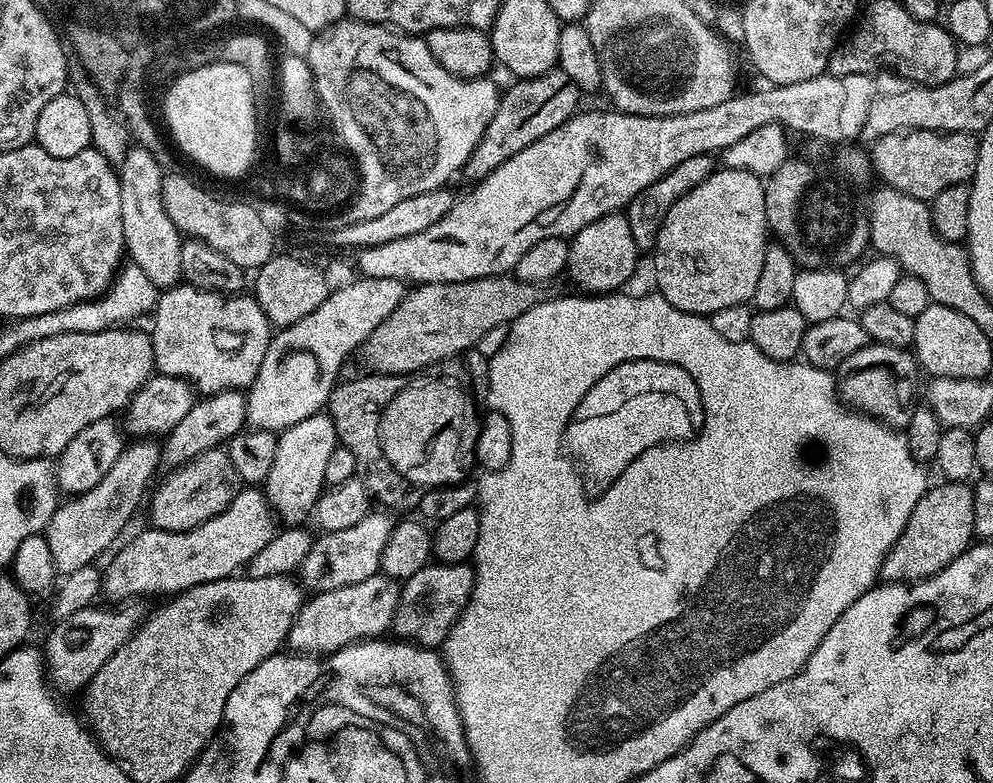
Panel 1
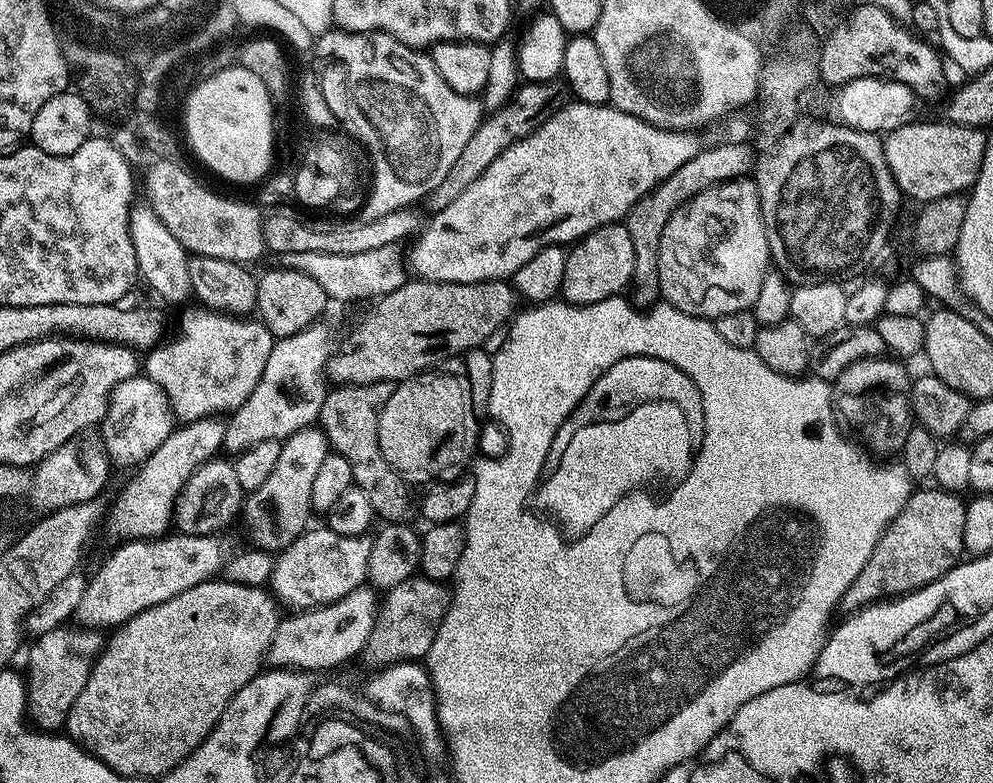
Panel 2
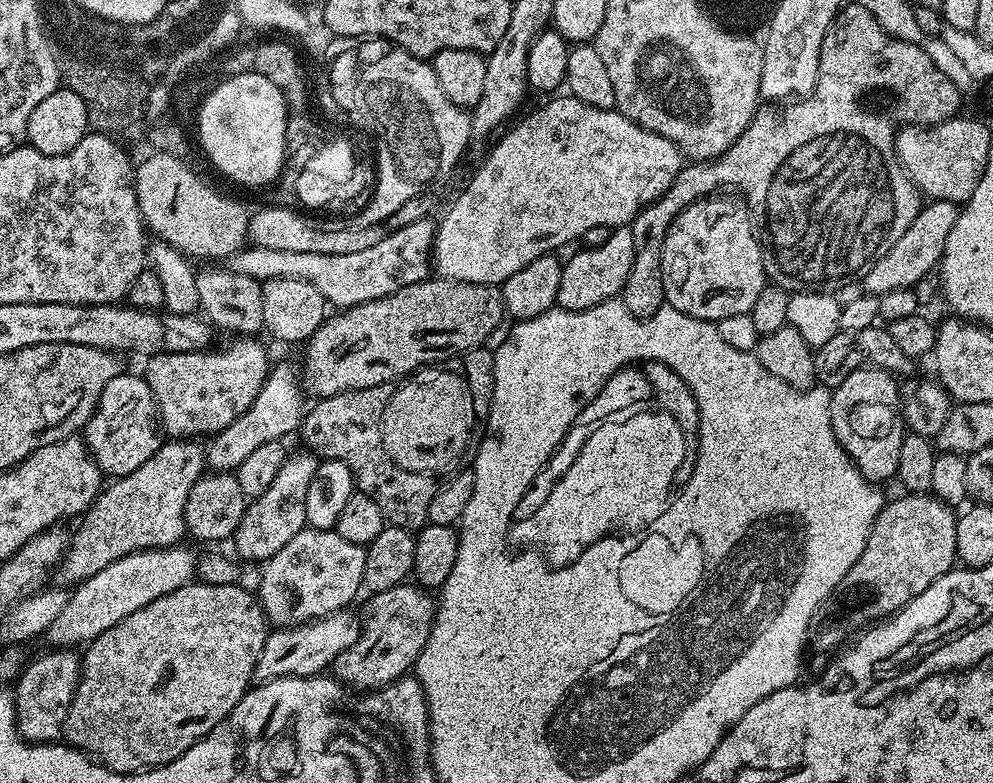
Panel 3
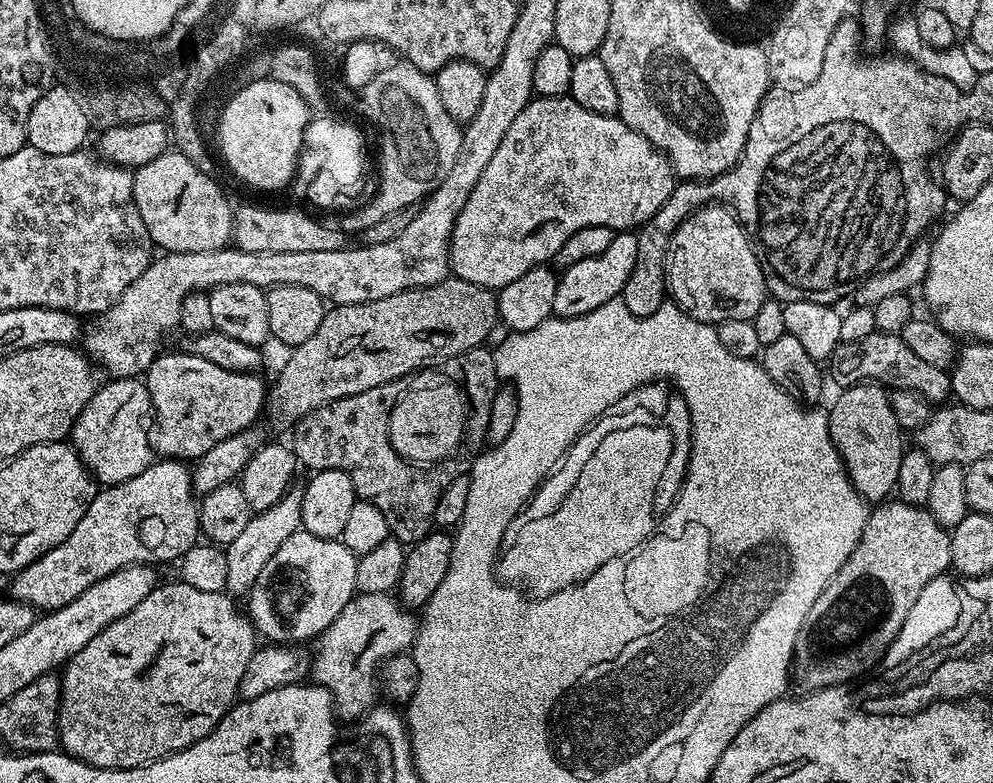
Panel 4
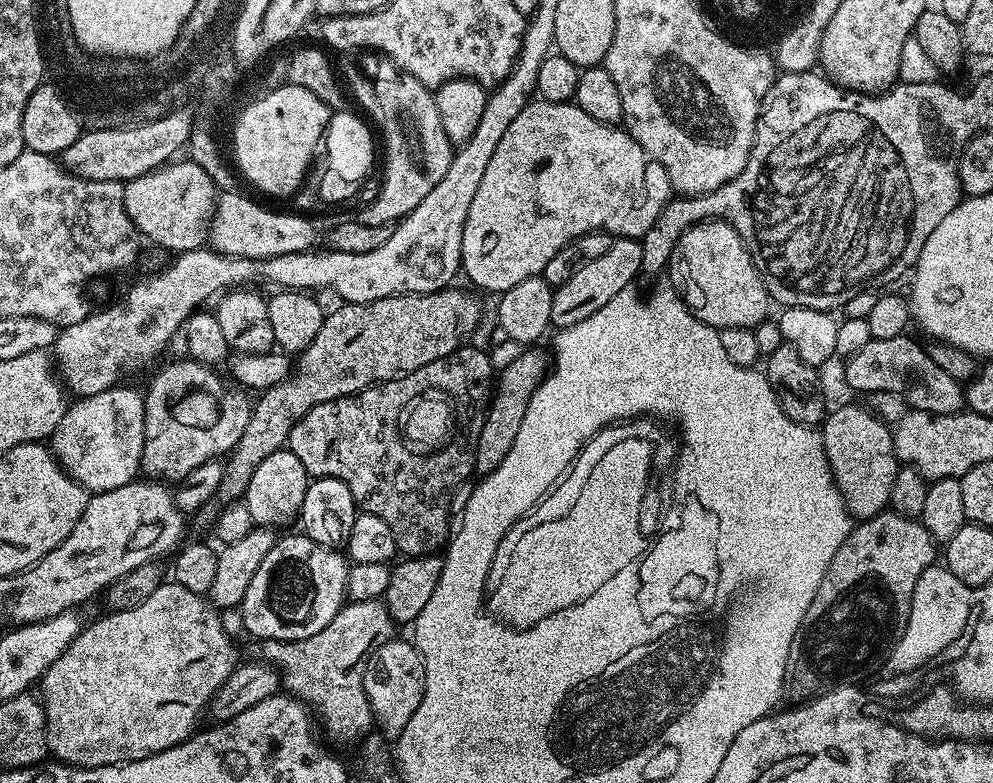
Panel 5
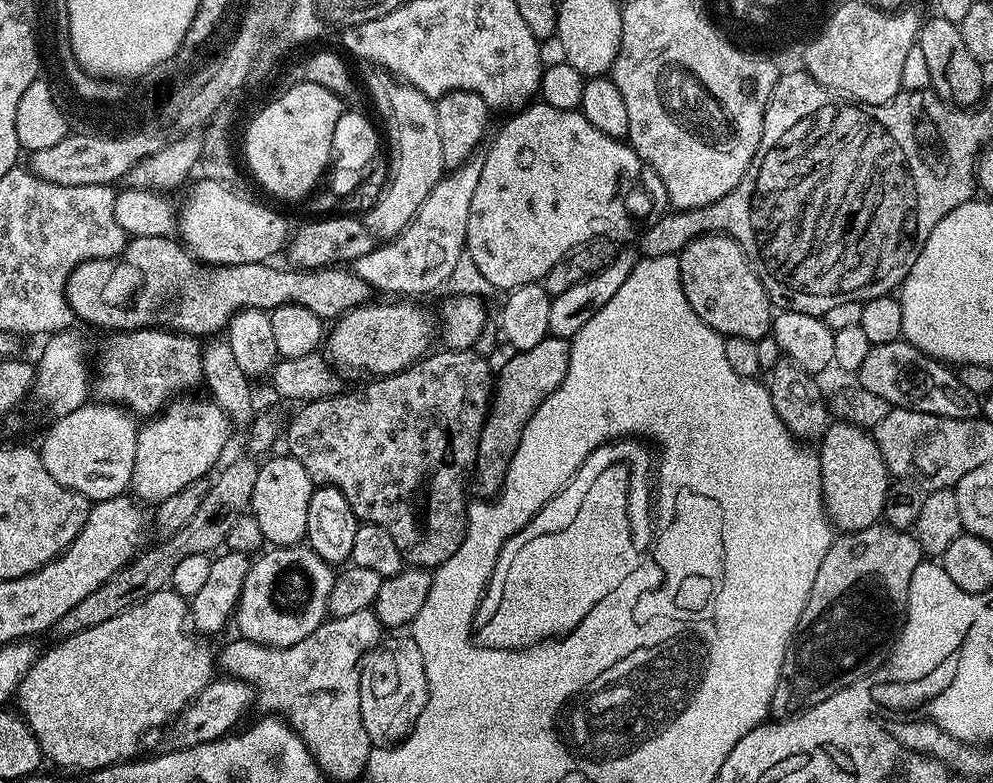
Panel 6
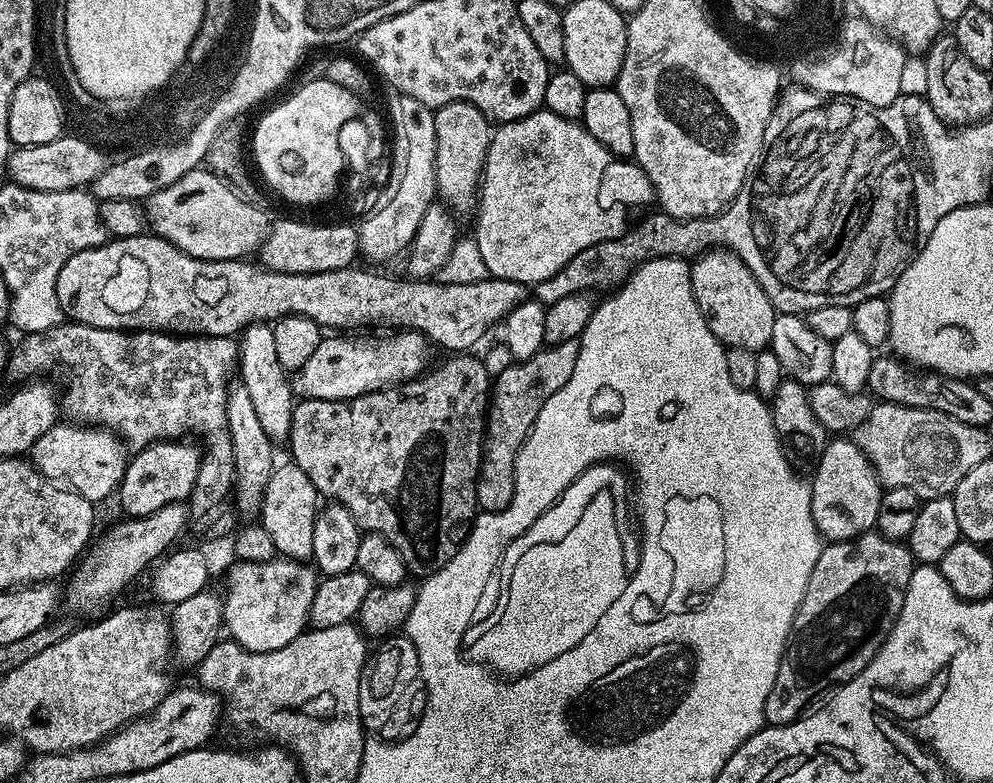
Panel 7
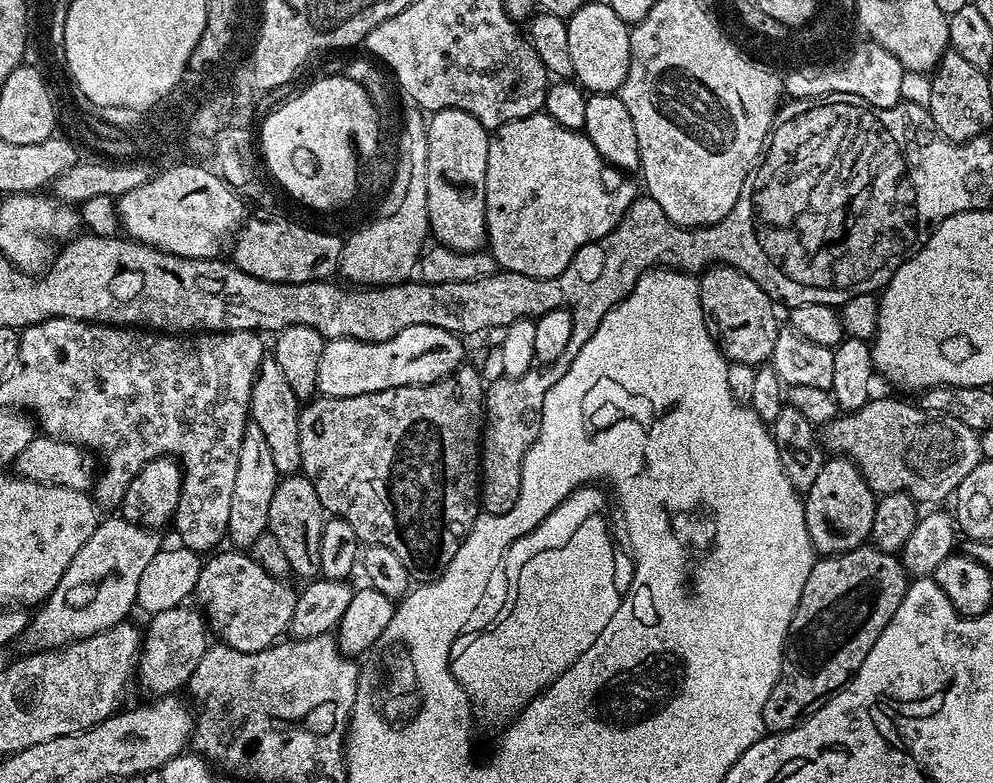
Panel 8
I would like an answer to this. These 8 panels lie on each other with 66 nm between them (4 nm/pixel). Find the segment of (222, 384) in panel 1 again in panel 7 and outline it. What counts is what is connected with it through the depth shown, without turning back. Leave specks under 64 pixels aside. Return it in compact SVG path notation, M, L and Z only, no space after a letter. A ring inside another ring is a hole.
M160 440L151 444L141 452L135 453L124 468L124 477L118 489L120 508L128 518L154 514L154 510L162 510L162 506L183 504L194 490L194 482L200 469L201 449L192 442L178 440Z

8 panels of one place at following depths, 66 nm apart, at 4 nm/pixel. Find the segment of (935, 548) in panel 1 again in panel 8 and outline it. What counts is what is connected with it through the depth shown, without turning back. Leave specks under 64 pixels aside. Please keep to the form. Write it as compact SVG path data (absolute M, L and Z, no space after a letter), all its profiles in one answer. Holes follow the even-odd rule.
M861 546L837 556L825 556L813 563L810 578L806 578L806 586L802 586L802 598L790 622L780 677L774 690L770 690L770 698L766 698L766 706L762 706L764 726L769 733L796 728L816 711L821 701L855 676L862 662L866 662L870 646L878 642L878 634L882 634L890 618L894 618L894 610L898 610L909 583L899 555L883 552L874 546Z

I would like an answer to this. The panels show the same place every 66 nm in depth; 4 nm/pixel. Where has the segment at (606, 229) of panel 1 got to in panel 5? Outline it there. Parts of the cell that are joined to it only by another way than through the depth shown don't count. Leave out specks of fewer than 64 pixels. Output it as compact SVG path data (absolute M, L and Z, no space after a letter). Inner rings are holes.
M616 238L598 258L585 260L580 269L567 282L562 282L552 294L550 302L551 327L559 330L569 328L578 322L586 322L590 314L598 314L610 298L629 291L632 279L639 274L643 265L643 246L636 238Z

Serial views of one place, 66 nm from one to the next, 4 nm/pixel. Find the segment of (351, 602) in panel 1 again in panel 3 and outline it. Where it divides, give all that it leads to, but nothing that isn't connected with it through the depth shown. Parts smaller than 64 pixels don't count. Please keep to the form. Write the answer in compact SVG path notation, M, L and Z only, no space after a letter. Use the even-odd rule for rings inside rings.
M341 610L324 616L321 620L311 620L309 624L299 624L296 628L273 627L268 633L266 642L262 646L262 654L258 654L256 669L252 675L253 681L263 682L266 680L277 680L283 676L319 676L325 670L335 665L338 654L346 650L357 641L360 633L361 617L352 613L352 610Z

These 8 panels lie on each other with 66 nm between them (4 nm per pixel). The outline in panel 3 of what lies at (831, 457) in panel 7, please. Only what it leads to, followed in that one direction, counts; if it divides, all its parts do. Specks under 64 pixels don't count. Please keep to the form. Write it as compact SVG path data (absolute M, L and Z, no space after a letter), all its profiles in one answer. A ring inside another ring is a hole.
M856 366L851 370L841 384L831 389L830 426L857 470L872 484L880 486L883 480L891 481L895 477L902 438L906 434L901 413L901 385L885 368Z

